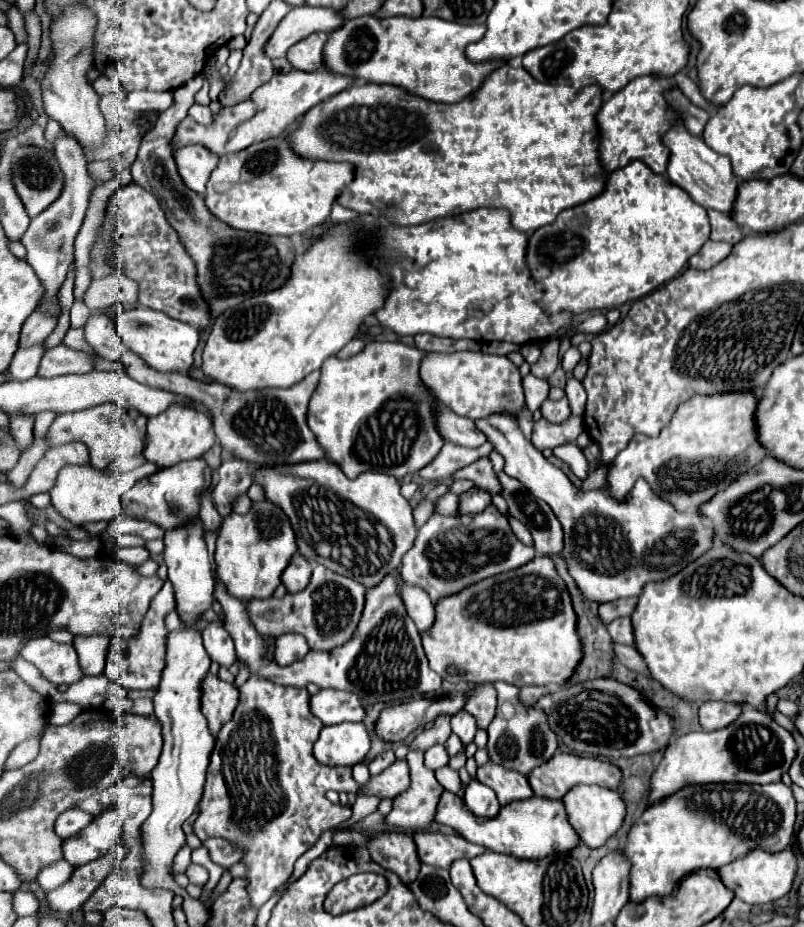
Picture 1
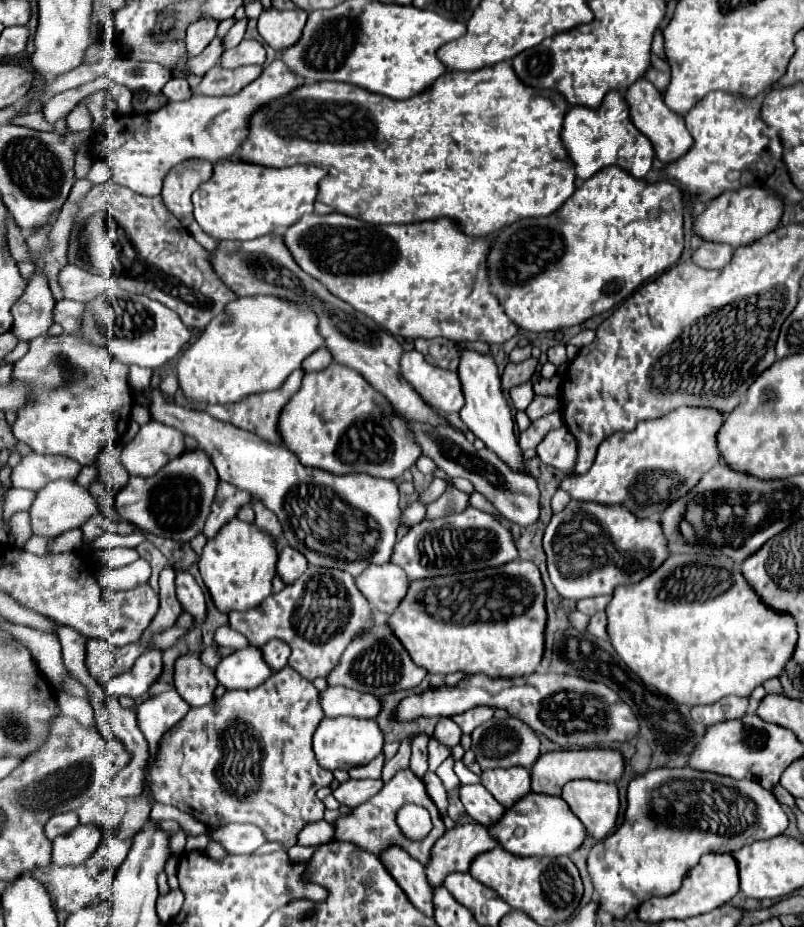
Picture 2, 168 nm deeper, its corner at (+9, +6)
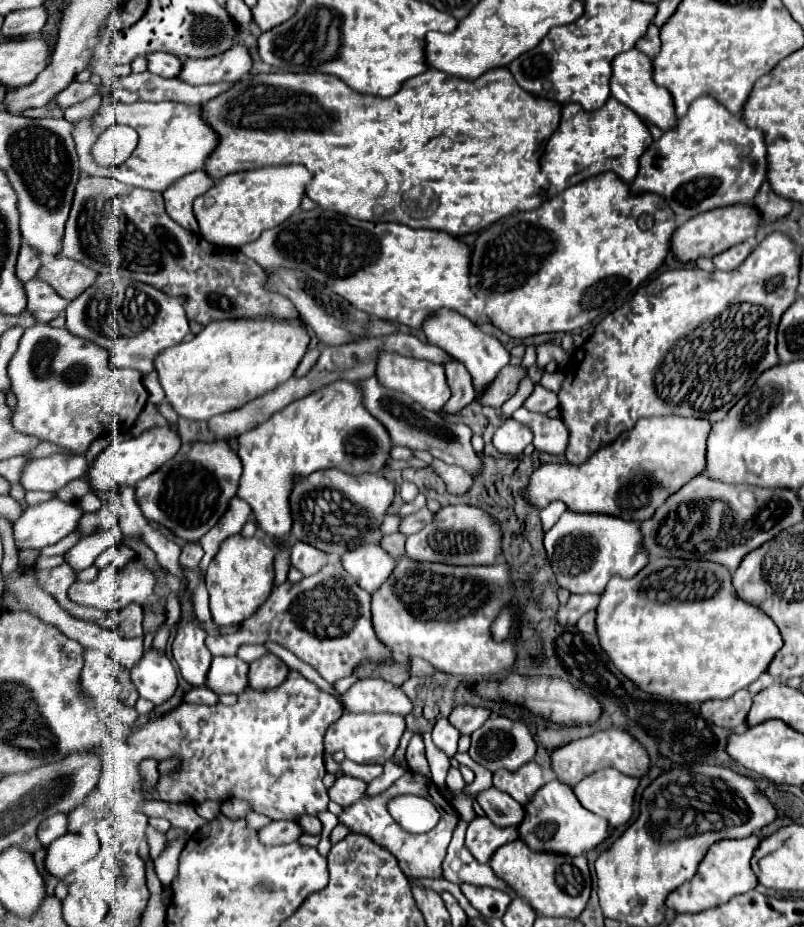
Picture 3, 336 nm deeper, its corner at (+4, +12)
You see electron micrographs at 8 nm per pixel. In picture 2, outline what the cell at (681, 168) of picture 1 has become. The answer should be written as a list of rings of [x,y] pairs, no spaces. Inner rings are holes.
[[[647,78],[635,80],[627,88],[623,98],[625,98],[625,102],[631,110],[631,122],[651,140],[651,144],[655,146],[655,154],[661,162],[675,160],[677,156],[683,156],[693,146],[691,134],[685,130],[685,120],[679,114],[675,114],[673,110],[667,108],[667,104],[663,102],[661,92],[651,82],[647,82]]]

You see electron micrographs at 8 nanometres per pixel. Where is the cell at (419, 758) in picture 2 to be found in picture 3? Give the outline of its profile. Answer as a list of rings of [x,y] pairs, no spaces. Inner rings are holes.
[[[420,734],[412,736],[408,750],[406,750],[406,762],[412,772],[418,772],[422,776],[430,776],[430,768],[428,768],[426,756],[424,756],[424,740]]]

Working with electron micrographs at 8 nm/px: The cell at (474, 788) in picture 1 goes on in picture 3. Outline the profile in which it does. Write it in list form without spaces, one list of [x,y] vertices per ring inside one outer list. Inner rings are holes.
[[[496,788],[478,792],[476,802],[496,826],[518,826],[524,818],[524,808],[504,792],[496,792]]]

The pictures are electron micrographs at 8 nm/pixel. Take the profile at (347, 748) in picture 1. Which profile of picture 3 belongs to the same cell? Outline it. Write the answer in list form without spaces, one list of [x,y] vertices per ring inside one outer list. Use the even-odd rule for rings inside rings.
[[[344,712],[326,732],[324,748],[326,754],[344,752],[346,758],[358,764],[384,764],[392,758],[394,750],[398,748],[400,736],[404,734],[406,724],[404,718],[398,714],[350,714]]]

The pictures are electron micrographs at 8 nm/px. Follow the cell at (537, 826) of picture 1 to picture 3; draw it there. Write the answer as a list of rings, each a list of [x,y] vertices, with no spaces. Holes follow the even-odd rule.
[[[558,780],[544,784],[540,792],[536,792],[536,796],[524,806],[524,810],[526,814],[518,826],[518,832],[520,832],[520,840],[524,840],[532,850],[580,856],[608,838],[608,822],[588,812],[586,808],[582,808],[572,788],[568,788],[566,784],[560,784]]]

